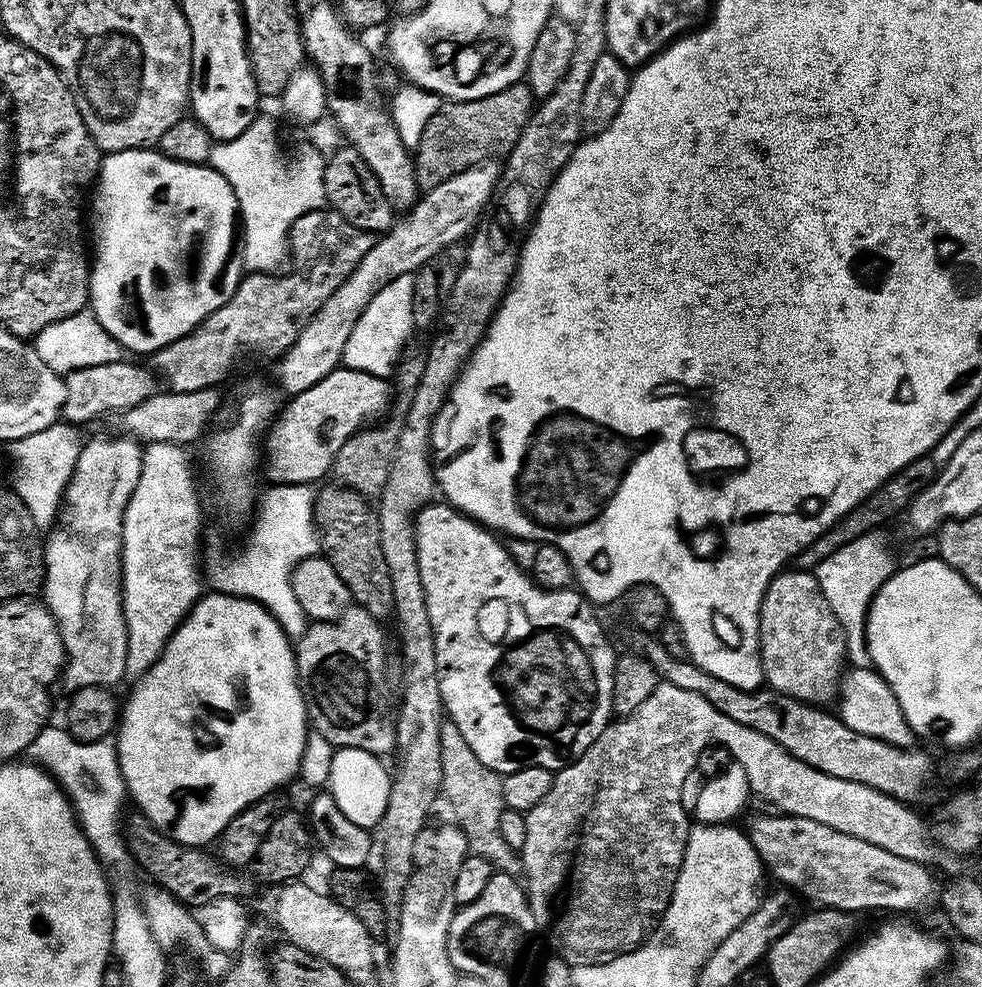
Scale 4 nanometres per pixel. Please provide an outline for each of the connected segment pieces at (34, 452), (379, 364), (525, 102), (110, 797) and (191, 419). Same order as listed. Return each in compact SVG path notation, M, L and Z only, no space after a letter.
M57 422L38 434L30 434L26 438L11 441L12 481L10 484L20 503L32 515L37 525L44 526L48 523L51 525L54 520L54 510L61 507L62 493L67 488L80 457L82 447L80 432L79 427L67 422Z
M399 275L376 292L355 322L344 346L343 365L381 378L389 377L403 353L402 346L413 335L413 275Z
M527 83L512 84L498 94L490 94L477 100L454 100L439 105L433 116L426 122L422 130L421 142L414 149L416 165L416 182L421 189L427 190L438 186L446 178L468 168L475 168L487 161L495 148L511 146L520 136L520 132L528 124L528 117L534 111L534 97Z
M45 726L34 738L34 742L27 750L27 755L41 768L47 770L52 779L64 789L64 795L72 801L72 806L76 810L76 819L80 822L80 827L84 829L84 836L91 842L93 849L105 865L129 863L130 853L126 843L125 833L122 831L122 816L120 811L124 808L124 800L129 799L130 793L127 785L124 784L124 775L118 762L115 743L108 740L98 742L78 742L68 733L67 727L52 728Z
M203 388L193 392L157 391L156 395L146 398L146 402L124 409L119 417L120 424L124 427L121 429L145 445L154 442L170 442L189 446L188 444L194 443L196 439L199 441L205 435L209 427L207 424L211 422L212 415L215 414L216 407L220 404L218 393L216 388Z

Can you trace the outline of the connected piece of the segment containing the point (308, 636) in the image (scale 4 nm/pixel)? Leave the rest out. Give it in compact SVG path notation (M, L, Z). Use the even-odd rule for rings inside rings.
M350 606L337 620L317 620L309 623L300 638L295 641L294 651L296 674L308 703L308 719L311 727L320 732L336 748L356 747L384 758L388 751L391 753L396 747L396 733L390 730L390 716L388 720L388 668L384 665L384 632L380 628L382 628L381 621L372 617L364 608Z

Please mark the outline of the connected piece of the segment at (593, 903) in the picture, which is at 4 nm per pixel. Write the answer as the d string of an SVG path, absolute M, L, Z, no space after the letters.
M662 682L634 714L613 719L577 760L559 769L553 775L550 794L526 815L522 876L536 927L548 935L549 942L556 947L555 955L573 966L605 964L632 952L651 936L672 897L692 829L689 811L680 801L682 782L686 782L686 774L696 771L698 754L713 746L726 748L733 758L738 758L748 771L751 791L777 804L781 813L822 822L842 834L882 846L882 850L890 850L898 858L935 865L941 845L934 836L932 841L923 818L904 801L858 782L846 782L846 778L822 774L822 770L798 762L766 734L758 734L758 730L726 718L722 710L714 710L702 694L690 694L690 690Z

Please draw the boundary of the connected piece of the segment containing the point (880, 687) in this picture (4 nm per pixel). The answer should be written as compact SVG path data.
M849 667L843 673L838 689L840 709L838 715L850 730L858 730L858 734L870 734L870 738L878 738L882 742L890 742L899 748L911 748L918 737L902 714L902 706L898 706L898 698L894 690L881 678L879 672L871 667L860 669Z

